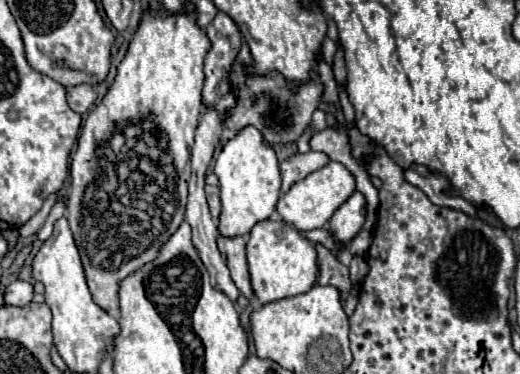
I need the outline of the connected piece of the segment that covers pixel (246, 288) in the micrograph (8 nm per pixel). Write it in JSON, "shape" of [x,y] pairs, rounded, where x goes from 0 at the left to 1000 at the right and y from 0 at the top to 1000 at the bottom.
{"shape":[[[419,626],[415,647],[419,647],[419,668],[435,690],[450,759],[473,797],[485,797],[488,786],[485,786],[481,733],[477,733],[477,706],[473,706],[473,636],[465,636],[465,631],[438,636],[438,631]]]}

